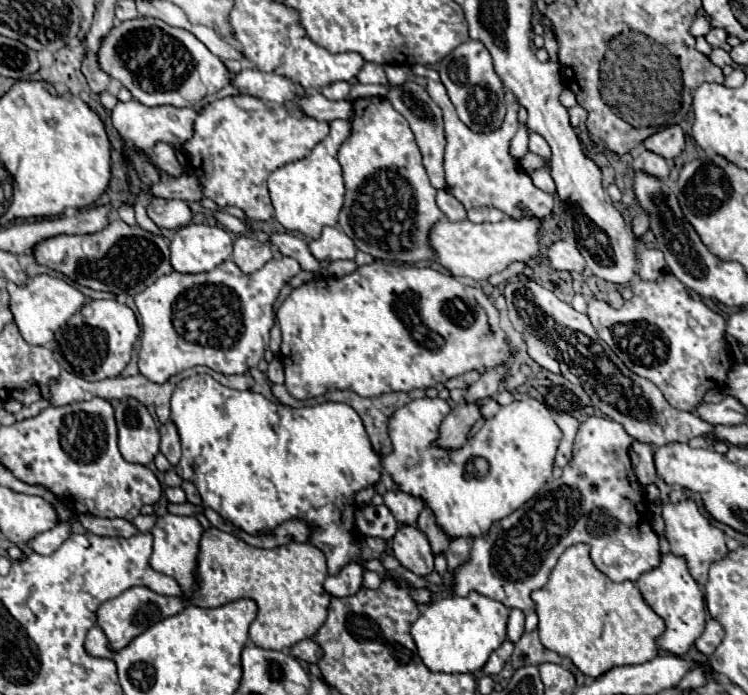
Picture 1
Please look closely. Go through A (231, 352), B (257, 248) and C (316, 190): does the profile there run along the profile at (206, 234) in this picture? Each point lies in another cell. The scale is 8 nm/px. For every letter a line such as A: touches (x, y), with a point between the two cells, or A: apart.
A: touches (201, 272)
B: touches (232, 248)
C: apart

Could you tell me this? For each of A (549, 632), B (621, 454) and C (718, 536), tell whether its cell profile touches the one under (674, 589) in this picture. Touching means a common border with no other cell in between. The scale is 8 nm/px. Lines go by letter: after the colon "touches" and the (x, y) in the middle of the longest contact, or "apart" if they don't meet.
A: touches (655, 613)
B: touches (650, 569)
C: touches (688, 567)

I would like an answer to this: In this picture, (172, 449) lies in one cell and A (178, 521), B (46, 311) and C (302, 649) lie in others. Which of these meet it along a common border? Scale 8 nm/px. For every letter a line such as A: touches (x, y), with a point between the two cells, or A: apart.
A: apart
B: apart
C: apart

